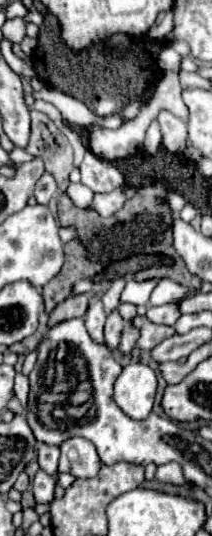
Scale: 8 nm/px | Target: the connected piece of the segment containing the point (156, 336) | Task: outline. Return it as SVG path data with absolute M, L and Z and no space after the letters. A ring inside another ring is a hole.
M135 317L133 323L141 329L141 337L137 341L137 347L141 347L141 349L153 349L163 339L173 335L171 327L167 327L167 325L155 325L155 323L147 321L147 317Z

